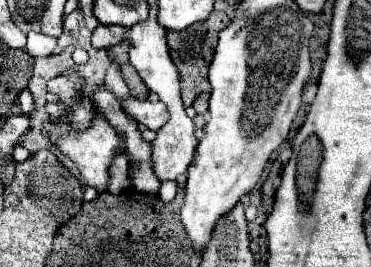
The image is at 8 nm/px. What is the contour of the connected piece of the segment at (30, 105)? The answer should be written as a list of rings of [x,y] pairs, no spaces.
[[[22,91],[20,93],[20,109],[24,115],[32,115],[34,109],[36,109],[36,103],[34,103],[34,97],[30,91]]]

